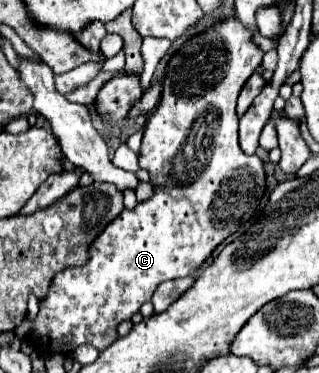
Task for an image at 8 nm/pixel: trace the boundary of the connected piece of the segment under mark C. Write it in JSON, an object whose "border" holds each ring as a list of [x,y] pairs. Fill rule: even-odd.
{"border":[[[238,16],[220,20],[206,32],[186,40],[180,50],[172,54],[164,76],[164,96],[160,98],[156,114],[146,124],[140,148],[140,166],[150,174],[154,196],[134,210],[124,208],[120,216],[106,226],[88,250],[88,266],[62,270],[54,278],[46,300],[40,302],[40,312],[30,334],[32,342],[36,342],[34,334],[40,334],[36,342],[38,350],[46,350],[46,354],[70,354],[80,344],[94,344],[98,350],[108,348],[114,342],[116,326],[122,320],[130,320],[138,308],[152,298],[160,282],[182,278],[198,270],[224,238],[250,220],[248,198],[252,212],[264,198],[266,174],[262,160],[256,154],[246,156],[238,146],[236,100],[246,78],[260,66],[262,56],[264,52],[254,44],[254,32],[248,30]]]}

